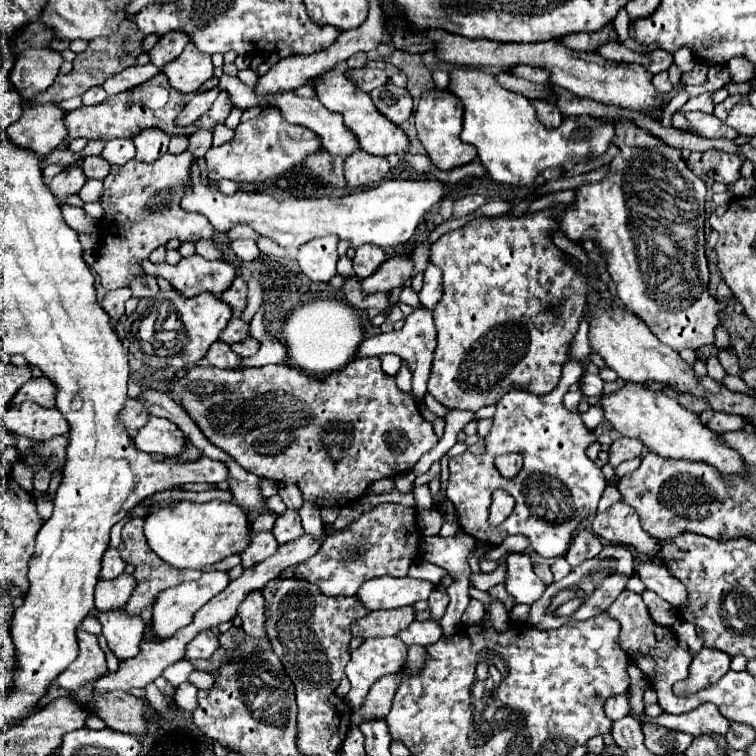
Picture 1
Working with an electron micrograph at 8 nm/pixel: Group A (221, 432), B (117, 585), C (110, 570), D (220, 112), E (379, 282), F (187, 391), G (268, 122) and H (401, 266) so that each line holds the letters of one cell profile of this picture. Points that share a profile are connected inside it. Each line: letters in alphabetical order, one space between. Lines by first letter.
A F
B
C
D
E H
G

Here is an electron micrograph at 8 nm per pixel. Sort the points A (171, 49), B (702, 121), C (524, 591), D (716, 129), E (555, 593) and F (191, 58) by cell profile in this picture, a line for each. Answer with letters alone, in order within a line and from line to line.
A
B D
C
E
F

